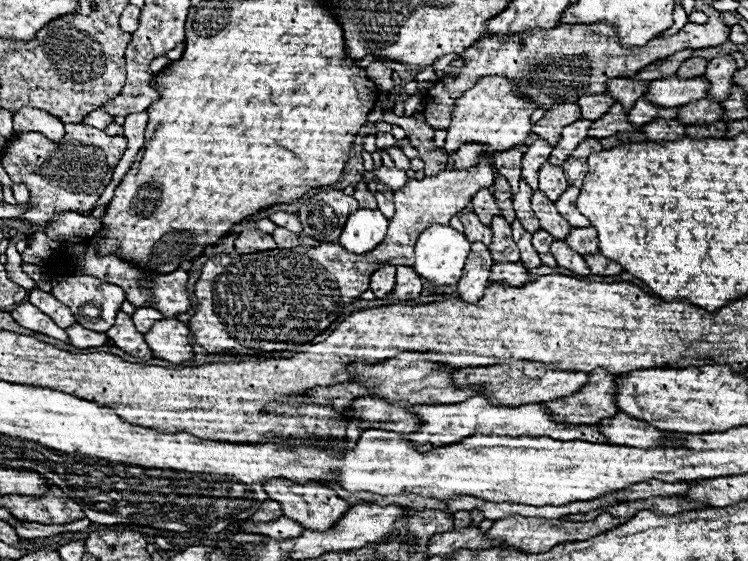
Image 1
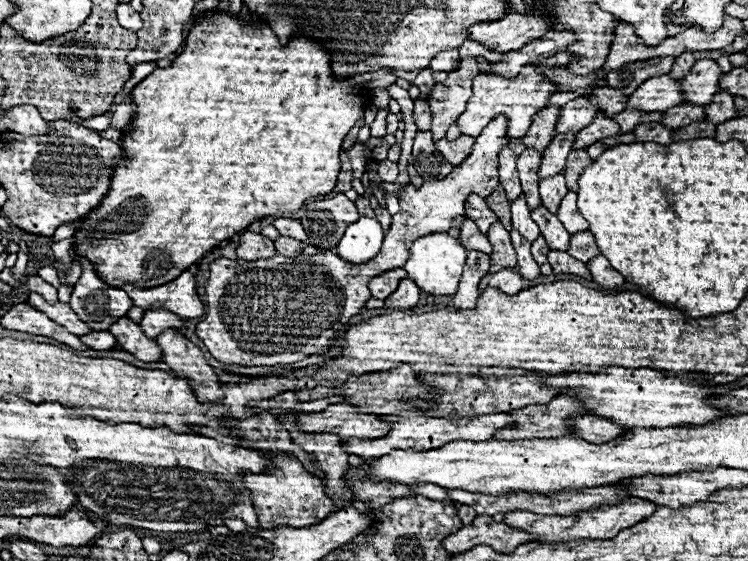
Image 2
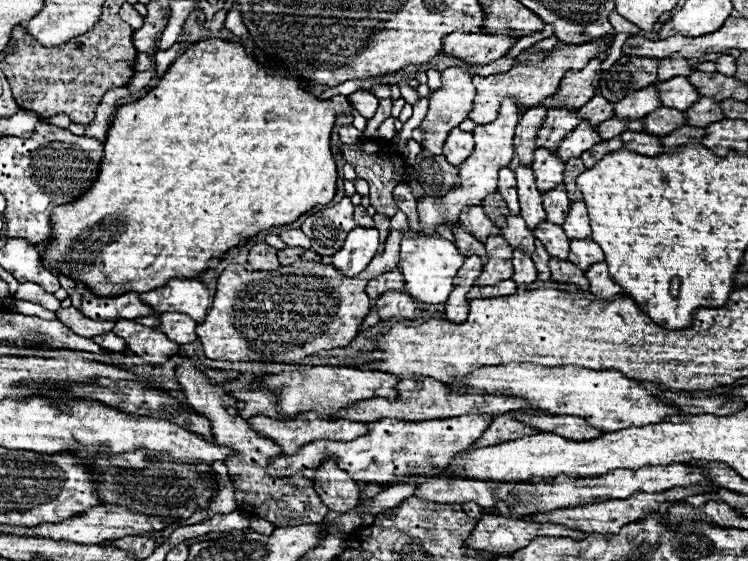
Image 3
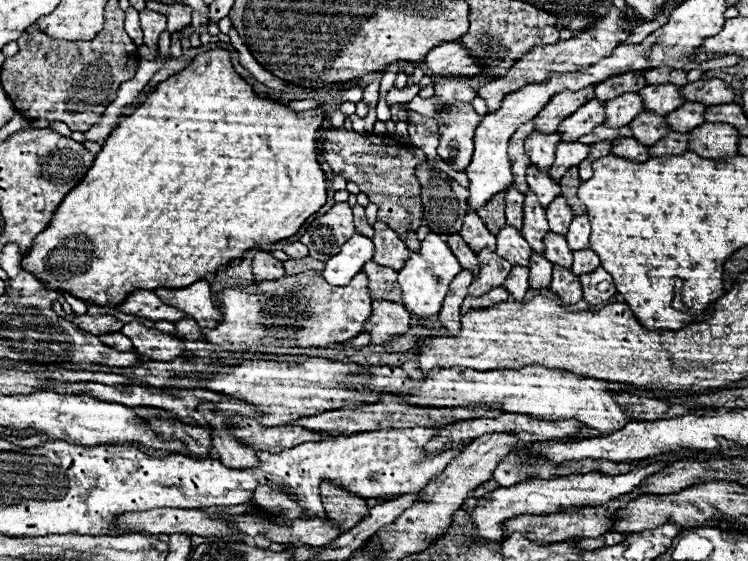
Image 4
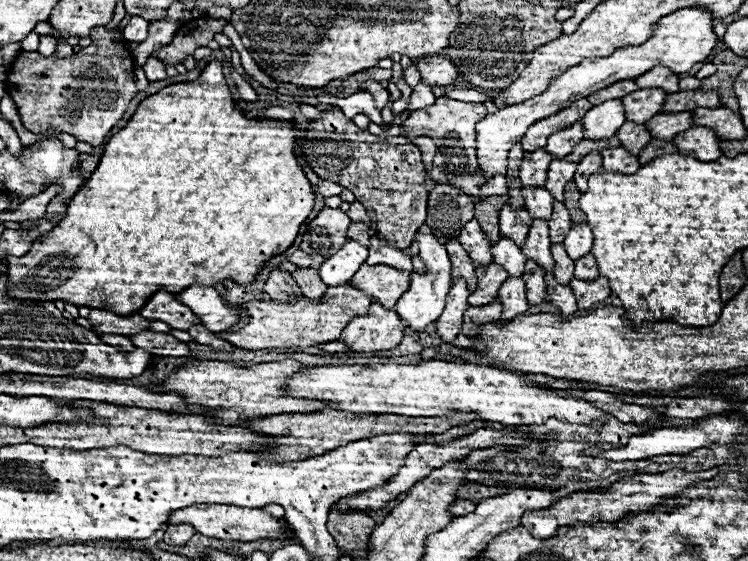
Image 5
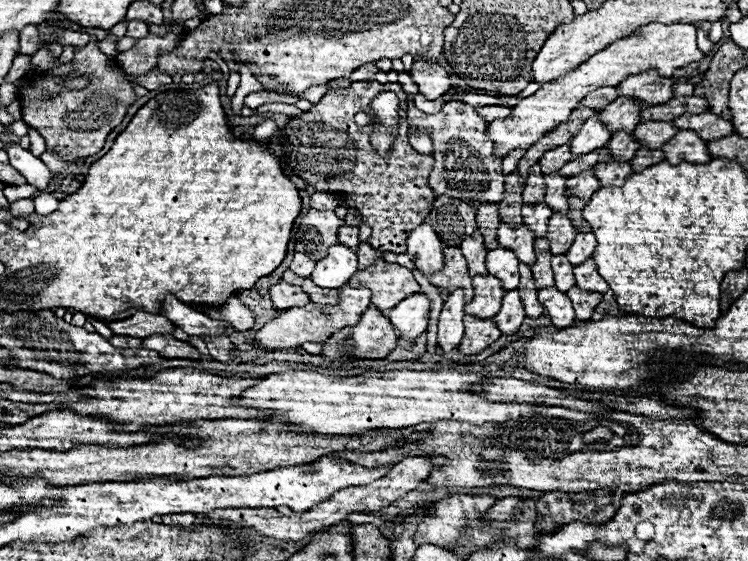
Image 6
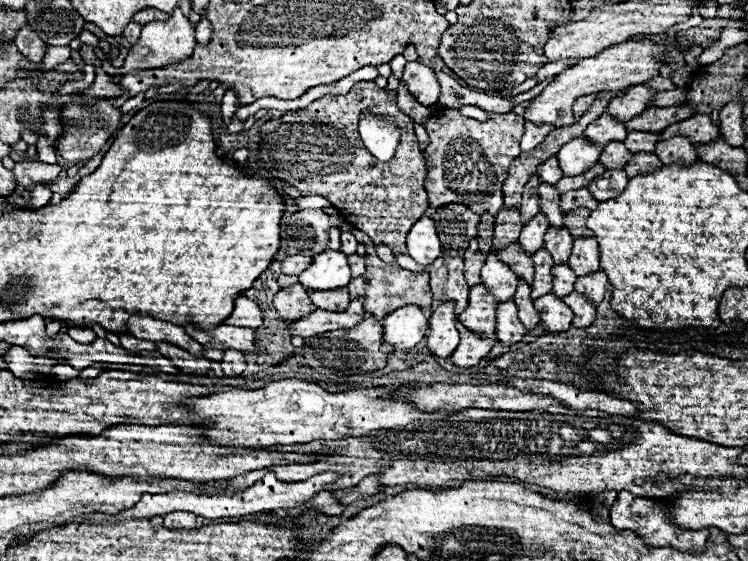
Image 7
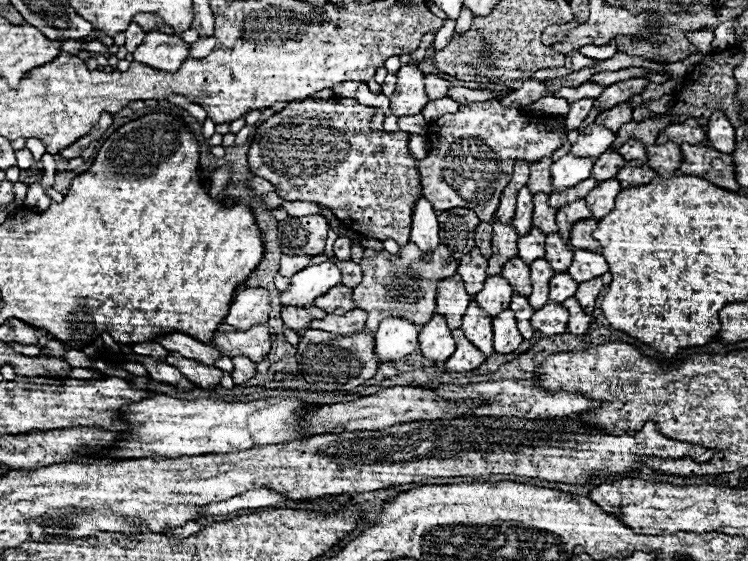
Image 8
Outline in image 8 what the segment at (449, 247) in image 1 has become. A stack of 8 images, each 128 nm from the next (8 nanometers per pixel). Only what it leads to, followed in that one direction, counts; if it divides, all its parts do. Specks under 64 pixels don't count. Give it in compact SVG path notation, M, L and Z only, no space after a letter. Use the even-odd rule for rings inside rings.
M420 196L414 202L414 210L412 210L412 232L410 232L410 240L418 244L420 250L434 250L440 244L438 238L438 214L434 212L432 204ZM386 318L374 334L374 354L378 362L398 362L418 348L418 332L414 324L402 318Z

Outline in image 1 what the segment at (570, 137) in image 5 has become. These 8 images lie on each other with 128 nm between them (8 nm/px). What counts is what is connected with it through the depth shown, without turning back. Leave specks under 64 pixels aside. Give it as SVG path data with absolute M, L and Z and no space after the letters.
M608 80L606 84L606 96L612 96L614 102L622 104L624 108L632 108L634 102L646 92L646 82L634 82L634 80Z

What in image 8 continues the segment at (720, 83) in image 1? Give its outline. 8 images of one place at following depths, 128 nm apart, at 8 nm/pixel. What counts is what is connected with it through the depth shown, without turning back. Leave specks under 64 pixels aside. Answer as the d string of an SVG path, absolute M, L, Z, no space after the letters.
M590 124L584 132L580 132L578 140L570 148L570 154L598 158L610 148L612 142L614 142L614 132L610 132L608 128L600 128L598 124Z

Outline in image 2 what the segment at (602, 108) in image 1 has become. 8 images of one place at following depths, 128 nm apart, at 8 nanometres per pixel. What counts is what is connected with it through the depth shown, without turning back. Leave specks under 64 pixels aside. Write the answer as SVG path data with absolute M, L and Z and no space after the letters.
M584 96L570 100L568 104L560 108L560 116L558 116L554 134L578 134L578 128L584 128L586 124L590 124L596 112L598 108L592 106L590 100Z

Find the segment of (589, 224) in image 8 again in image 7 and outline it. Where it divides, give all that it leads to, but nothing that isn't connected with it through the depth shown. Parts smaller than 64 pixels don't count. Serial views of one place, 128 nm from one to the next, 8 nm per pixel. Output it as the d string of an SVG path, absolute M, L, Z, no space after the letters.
M586 208L572 210L572 212L568 212L564 216L564 228L574 236L574 240L578 240L578 238L592 238L592 232L584 226L588 216L590 216L590 210L586 210Z

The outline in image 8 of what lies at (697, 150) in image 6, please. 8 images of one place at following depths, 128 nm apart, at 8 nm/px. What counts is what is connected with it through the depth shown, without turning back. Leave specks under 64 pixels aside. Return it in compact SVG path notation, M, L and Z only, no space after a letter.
M666 142L662 146L656 146L656 144L646 146L646 156L648 156L646 164L654 168L654 172L660 178L670 178L682 160L680 146L674 142Z

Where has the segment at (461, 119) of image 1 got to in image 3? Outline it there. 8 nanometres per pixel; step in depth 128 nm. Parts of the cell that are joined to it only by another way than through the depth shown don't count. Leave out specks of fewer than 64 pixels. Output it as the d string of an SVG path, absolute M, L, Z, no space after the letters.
M600 38L600 40L586 42L586 44L566 44L562 48L554 48L542 62L530 62L530 64L520 62L520 64L514 64L504 74L494 74L494 76L486 76L486 78L474 76L472 82L476 86L476 96L474 96L474 110L470 112L470 118L476 124L486 124L490 120L496 120L500 102L504 98L514 98L524 110L538 106L544 98L552 96L558 90L558 84L568 70L582 70L586 66L586 62L590 62L598 54L606 52L610 48L610 42L612 42L610 38Z

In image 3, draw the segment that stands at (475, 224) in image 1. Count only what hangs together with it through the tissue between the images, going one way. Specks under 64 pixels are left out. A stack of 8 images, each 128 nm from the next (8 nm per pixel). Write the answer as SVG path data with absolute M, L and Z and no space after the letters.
M454 228L452 230L454 232L454 242L456 242L456 246L458 246L458 250L460 250L460 254L462 256L478 256L482 262L486 262L486 250L484 250L484 244L482 242L478 242L474 236L470 236L464 228Z

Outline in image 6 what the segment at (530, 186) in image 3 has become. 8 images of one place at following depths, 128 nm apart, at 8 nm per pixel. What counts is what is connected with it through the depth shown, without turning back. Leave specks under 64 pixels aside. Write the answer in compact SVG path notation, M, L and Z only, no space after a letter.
M538 238L534 242L534 252L536 252L536 264L532 266L532 274L534 274L536 290L554 286L554 276L552 276L552 268L550 268L552 254L550 254L550 248L548 248L548 240Z

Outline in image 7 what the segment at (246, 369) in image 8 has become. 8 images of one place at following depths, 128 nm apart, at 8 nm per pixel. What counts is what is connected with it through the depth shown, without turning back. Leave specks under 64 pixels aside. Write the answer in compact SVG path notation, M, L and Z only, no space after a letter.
M226 350L224 360L222 360L222 368L224 368L224 376L228 376L228 378L242 376L242 372L246 368L244 354L236 352L236 350Z

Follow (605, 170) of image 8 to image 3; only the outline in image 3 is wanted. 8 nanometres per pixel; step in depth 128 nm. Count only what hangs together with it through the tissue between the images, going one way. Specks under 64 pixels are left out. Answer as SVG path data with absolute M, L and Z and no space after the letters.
M658 108L656 112L646 114L644 118L644 132L650 132L652 136L664 136L666 132L674 132L674 128L680 128L684 124L684 114L674 108Z

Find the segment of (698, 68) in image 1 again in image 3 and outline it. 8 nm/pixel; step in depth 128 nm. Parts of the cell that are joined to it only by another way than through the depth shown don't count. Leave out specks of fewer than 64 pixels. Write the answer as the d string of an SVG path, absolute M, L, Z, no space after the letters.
M672 56L672 58L664 58L658 60L658 82L666 82L674 76L690 76L690 64L686 58L680 56Z

